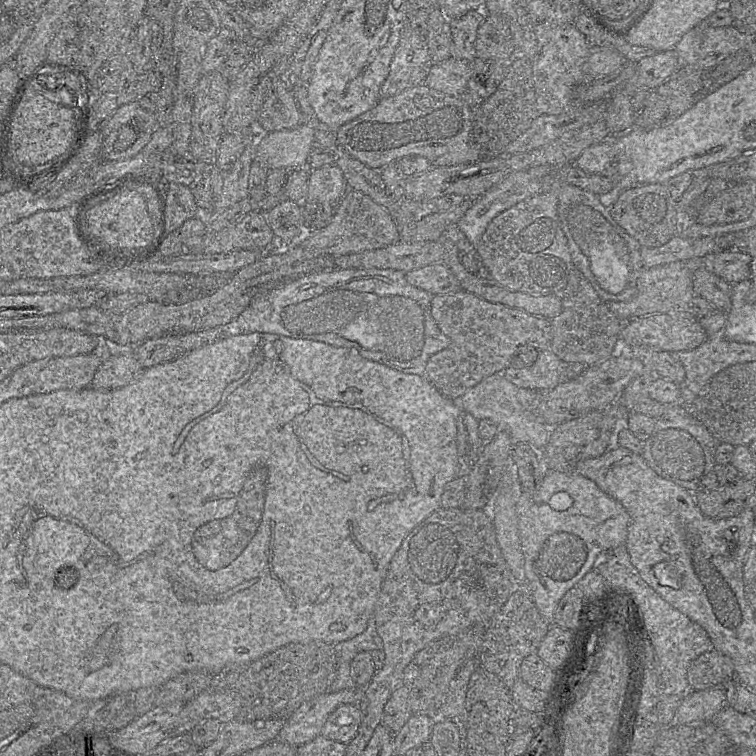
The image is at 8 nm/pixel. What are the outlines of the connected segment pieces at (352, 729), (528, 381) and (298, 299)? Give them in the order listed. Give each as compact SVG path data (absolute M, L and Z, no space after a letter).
M342 704L327 718L321 736L348 744L351 742L361 725L363 713L358 705Z
M550 349L538 351L535 362L528 367L515 369L507 367L503 376L518 388L550 391L559 382L560 359Z
M343 269L311 273L290 281L284 281L272 289L254 293L254 298L249 306L232 321L231 329L243 334L252 332L272 333L296 339L320 341L335 347L343 347L350 350L356 349L358 354L368 360L383 364L403 373L417 374L425 377L426 365L429 358L447 348L450 344L450 339L439 329L432 317L431 301L434 295L411 285L407 281L405 274L405 272L395 269Z

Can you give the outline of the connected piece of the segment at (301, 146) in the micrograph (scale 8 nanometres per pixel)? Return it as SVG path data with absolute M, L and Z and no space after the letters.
M305 124L269 132L256 142L254 157L270 169L296 169L307 165L314 130Z

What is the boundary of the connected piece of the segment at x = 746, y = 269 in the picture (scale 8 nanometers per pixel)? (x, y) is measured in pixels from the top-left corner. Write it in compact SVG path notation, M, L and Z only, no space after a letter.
M717 251L706 257L707 267L733 285L751 276L751 256L740 252Z

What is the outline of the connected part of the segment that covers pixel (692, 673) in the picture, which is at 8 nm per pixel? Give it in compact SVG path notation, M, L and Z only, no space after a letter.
M714 649L691 663L687 679L692 691L699 691L712 686L724 686L735 679L735 670L731 659Z

